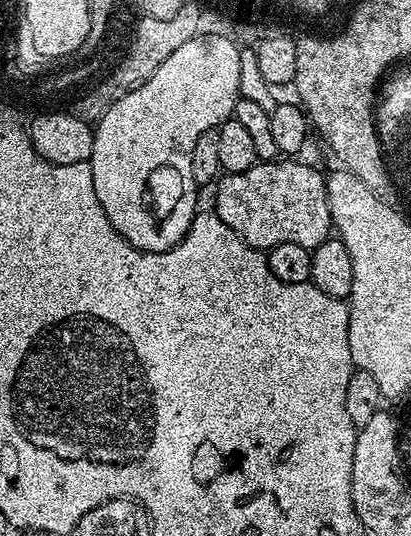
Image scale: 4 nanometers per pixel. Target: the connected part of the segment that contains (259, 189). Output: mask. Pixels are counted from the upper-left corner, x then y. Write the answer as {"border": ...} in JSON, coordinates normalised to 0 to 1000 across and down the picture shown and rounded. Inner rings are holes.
{"border":[[[730,297],[633,300],[599,319],[545,323],[523,340],[523,353],[521,396],[535,403],[540,416],[550,416],[550,424],[560,424],[560,431],[577,435],[613,465],[650,468],[676,453],[735,453],[735,461],[762,466],[810,433],[791,325],[779,325],[759,308],[737,308]]]}

